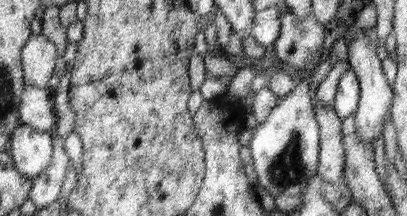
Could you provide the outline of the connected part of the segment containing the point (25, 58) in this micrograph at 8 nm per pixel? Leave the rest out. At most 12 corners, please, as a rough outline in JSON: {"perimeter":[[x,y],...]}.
{"perimeter":[[43,34],[22,49],[25,83],[45,88],[57,51]]}

